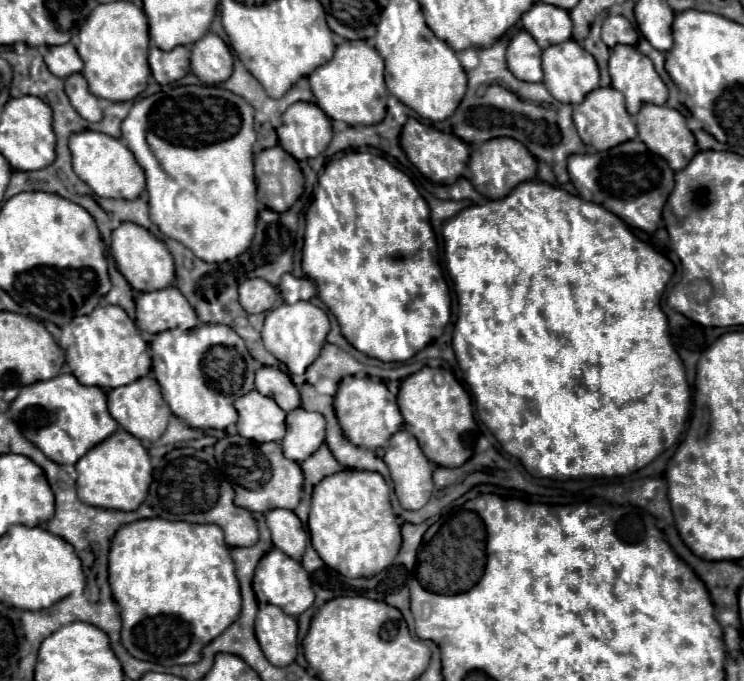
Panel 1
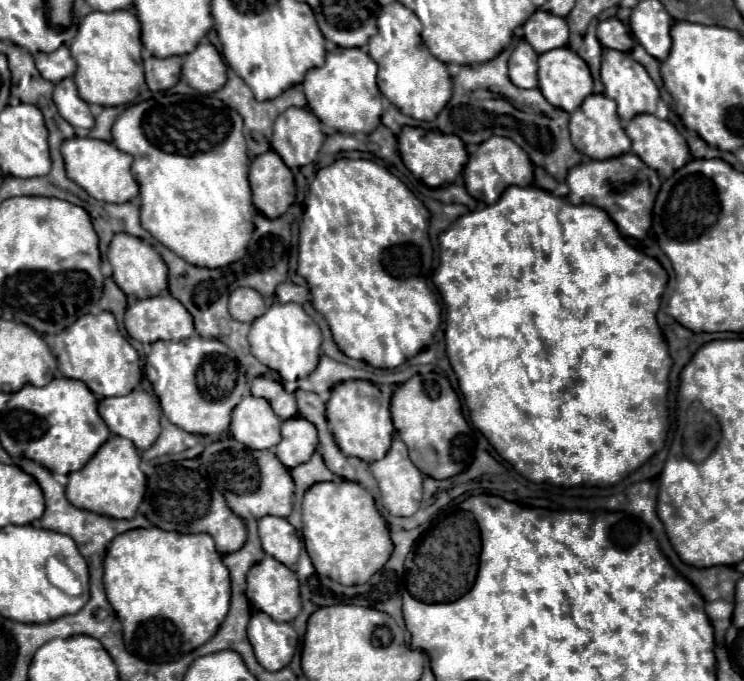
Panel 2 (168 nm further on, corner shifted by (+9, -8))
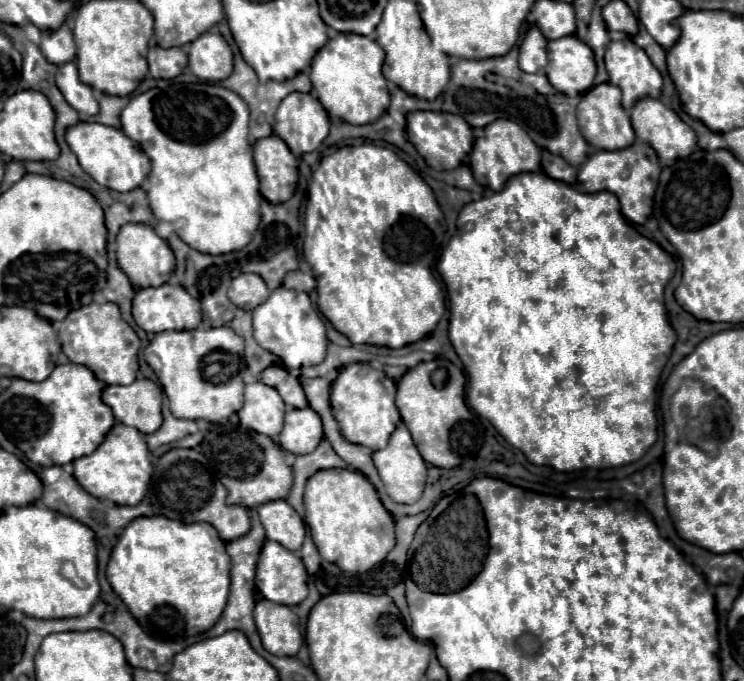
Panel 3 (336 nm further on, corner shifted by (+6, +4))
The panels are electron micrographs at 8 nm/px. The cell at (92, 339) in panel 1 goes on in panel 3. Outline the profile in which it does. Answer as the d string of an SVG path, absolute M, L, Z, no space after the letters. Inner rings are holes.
M114 302L106 304L88 304L76 312L70 312L68 318L60 324L59 340L62 351L70 362L88 366L98 380L106 385L128 385L136 380L138 374L138 348L140 338L136 332L122 320L120 310Z

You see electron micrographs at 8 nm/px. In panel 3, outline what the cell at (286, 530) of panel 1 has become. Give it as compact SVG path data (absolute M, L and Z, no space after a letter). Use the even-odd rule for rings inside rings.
M286 500L260 504L258 514L268 540L274 540L288 550L300 550L306 536L306 524Z

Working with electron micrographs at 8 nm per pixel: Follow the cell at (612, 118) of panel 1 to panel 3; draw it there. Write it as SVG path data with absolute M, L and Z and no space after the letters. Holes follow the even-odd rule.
M610 82L598 84L582 96L582 100L576 108L576 118L578 118L582 136L596 150L620 150L634 142L634 130L630 124L630 116L626 114L626 110L620 104L620 88L616 88Z

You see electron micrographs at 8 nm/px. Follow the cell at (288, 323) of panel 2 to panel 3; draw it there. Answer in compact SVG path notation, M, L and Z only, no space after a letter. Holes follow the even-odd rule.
M284 286L276 288L270 298L256 306L252 312L252 324L254 324L254 338L256 342L272 352L274 356L282 358L286 368L302 368L302 366L316 366L326 356L326 328L318 312L314 310L310 298L306 292L288 290Z

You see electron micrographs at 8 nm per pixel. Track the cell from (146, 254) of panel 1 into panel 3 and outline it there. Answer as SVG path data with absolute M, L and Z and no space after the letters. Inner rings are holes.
M124 224L116 236L116 258L118 266L126 272L128 280L134 288L150 288L168 282L174 270L174 254L170 246L150 228L144 224Z

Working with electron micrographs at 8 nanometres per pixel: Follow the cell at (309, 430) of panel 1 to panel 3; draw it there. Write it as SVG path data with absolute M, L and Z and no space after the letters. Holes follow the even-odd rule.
M312 408L288 410L284 430L280 432L280 446L292 454L308 454L322 440L322 422Z

